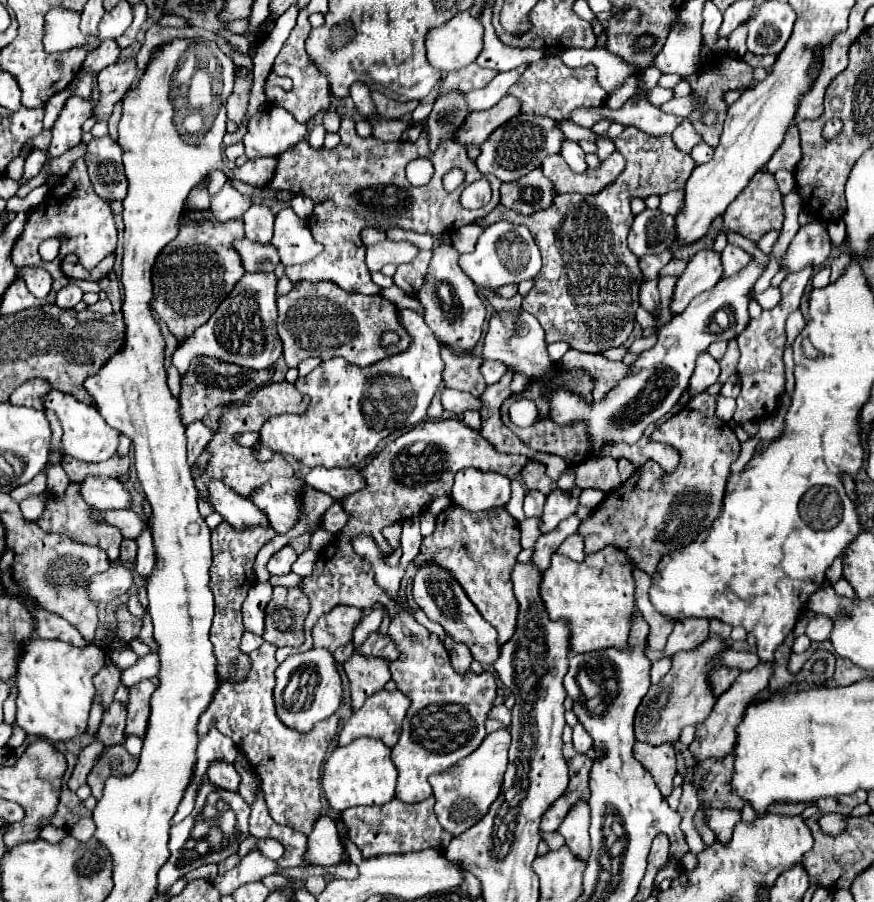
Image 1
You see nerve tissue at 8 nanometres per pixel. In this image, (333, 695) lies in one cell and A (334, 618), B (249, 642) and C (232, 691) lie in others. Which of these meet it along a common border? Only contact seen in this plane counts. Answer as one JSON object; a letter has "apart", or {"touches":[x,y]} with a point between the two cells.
{"A":{"touches":[323,649]},"B":"apart","C":{"touches":[279,717]}}

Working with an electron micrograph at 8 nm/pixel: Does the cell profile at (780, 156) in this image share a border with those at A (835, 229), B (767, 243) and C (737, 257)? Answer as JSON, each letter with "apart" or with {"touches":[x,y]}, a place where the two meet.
{"A":"apart","B":"apart","C":"apart"}

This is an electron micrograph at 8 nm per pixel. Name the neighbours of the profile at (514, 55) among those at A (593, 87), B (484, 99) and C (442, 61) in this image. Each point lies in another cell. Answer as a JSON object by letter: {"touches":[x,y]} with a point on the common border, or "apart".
{"A":{"touches":[537,61]},"B":{"touches":[512,68]},"C":{"touches":[482,41]}}

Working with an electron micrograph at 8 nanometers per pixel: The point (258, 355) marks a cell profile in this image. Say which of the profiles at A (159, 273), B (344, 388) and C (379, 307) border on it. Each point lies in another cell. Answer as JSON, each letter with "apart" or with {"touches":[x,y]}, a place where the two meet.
{"A":{"touches":[217,308]},"B":"apart","C":{"touches":[276,328]}}

